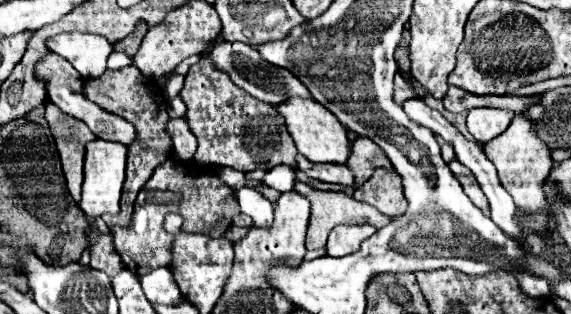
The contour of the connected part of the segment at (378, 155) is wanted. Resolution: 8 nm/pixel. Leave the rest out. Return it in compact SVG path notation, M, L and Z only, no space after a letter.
M358 136L352 144L352 154L350 154L350 160L348 160L348 168L356 176L356 186L360 186L372 176L372 172L376 168L386 168L388 170L390 164L388 164L388 158L384 156L384 152L380 148L376 148L370 140Z

